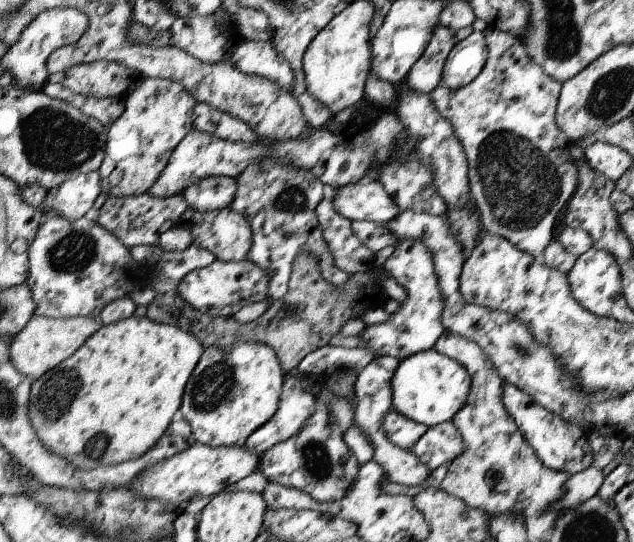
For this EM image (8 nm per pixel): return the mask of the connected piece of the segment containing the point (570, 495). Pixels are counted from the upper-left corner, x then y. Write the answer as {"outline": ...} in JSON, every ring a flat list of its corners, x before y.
{"outline":[[586,467,584,471,574,474,564,484,564,496,550,506,550,510,562,510,562,508,576,508,578,504,586,502,600,490,605,480,602,470]]}

